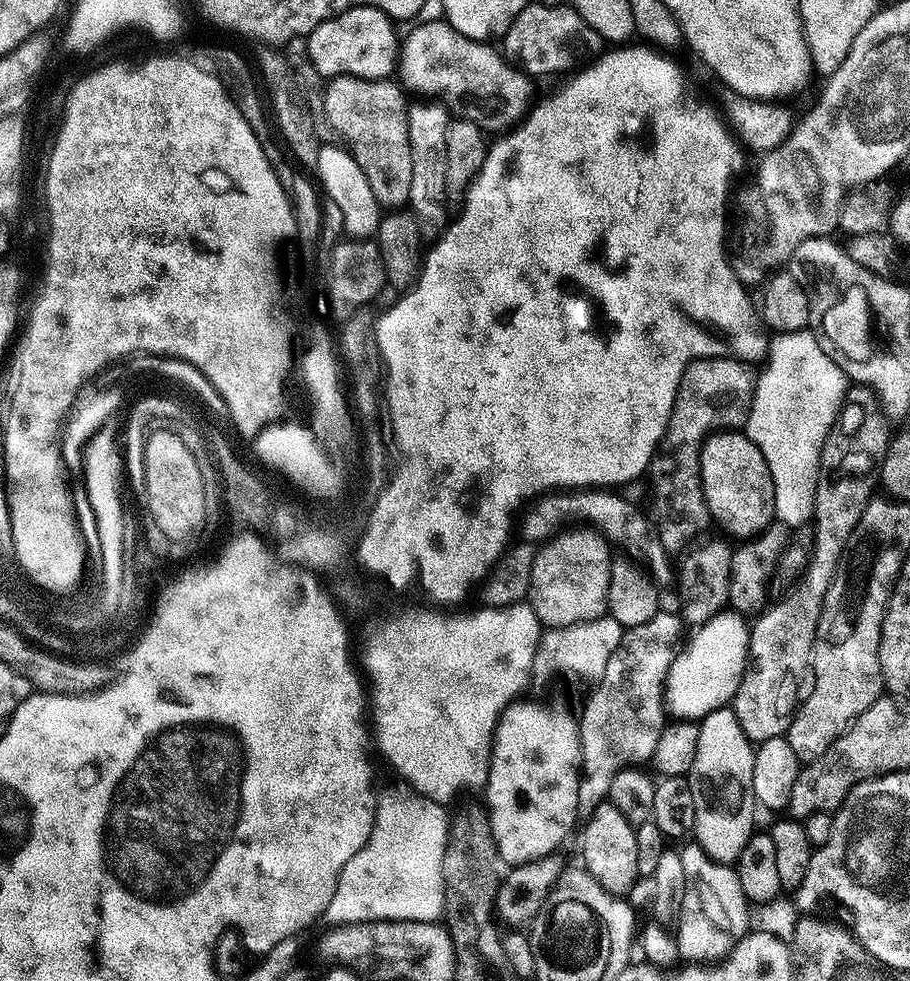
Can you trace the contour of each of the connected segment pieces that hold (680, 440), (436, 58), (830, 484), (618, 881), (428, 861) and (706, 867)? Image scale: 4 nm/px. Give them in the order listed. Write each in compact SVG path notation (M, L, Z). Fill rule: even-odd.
M706 356L692 361L682 374L670 422L650 465L652 496L656 499L656 516L660 519L658 539L669 554L683 553L693 543L691 540L702 535L708 524L713 523L702 490L700 451L713 432L740 430L747 425L754 391L754 376L748 372L751 372L749 365L733 357Z
M443 18L428 20L418 25L405 40L403 37L399 45L399 83L409 93L417 92L420 95L417 97L431 98L443 104L453 117L474 122L485 133L503 133L519 124L529 111L533 103L533 81L492 47L491 43L458 34L458 30Z
M849 387L835 428L822 446L820 477L814 502L812 557L804 575L776 605L765 607L751 621L748 662L730 707L749 740L759 742L787 733L812 679L812 647L820 621L820 607L836 577L844 541L854 534L862 510L873 499L880 479L880 465L888 452L889 423L871 388Z
M607 802L600 804L588 819L583 821L582 828L583 825L584 833L580 836L580 852L584 855L583 867L610 895L627 897L642 876L637 865L636 828L630 822L626 822L626 818L622 818L622 814L618 814L618 810L614 810L614 806Z
M421 796L409 797L377 801L371 834L366 844L342 868L334 895L324 911L322 918L327 925L378 920L434 922L443 915L445 882L442 862L448 844L450 818L443 805Z
M688 842L685 848L679 849L682 858L682 870L686 874L686 886L684 897L680 907L680 918L674 928L674 937L679 955L688 962L719 962L725 957L732 955L732 948L728 945L731 941L736 945L742 937L747 936L750 931L748 925L748 908L750 901L744 896L743 888L740 885L739 874L735 867L726 864L717 864L707 856L700 845L695 842Z

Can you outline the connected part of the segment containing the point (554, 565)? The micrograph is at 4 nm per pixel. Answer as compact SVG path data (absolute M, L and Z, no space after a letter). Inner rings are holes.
M595 527L573 528L573 532L564 530L552 536L533 558L527 599L545 629L590 622L608 612L614 553L608 549L609 541Z

